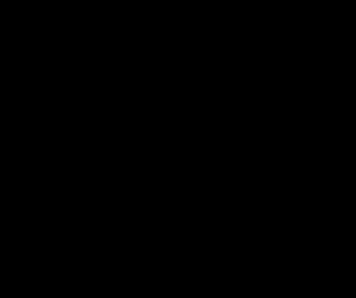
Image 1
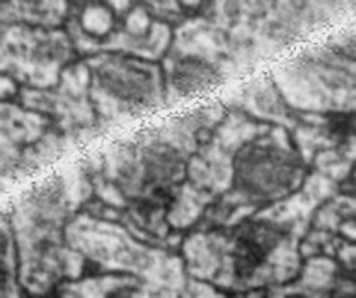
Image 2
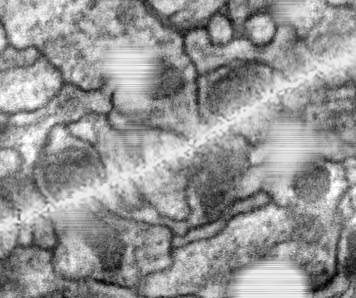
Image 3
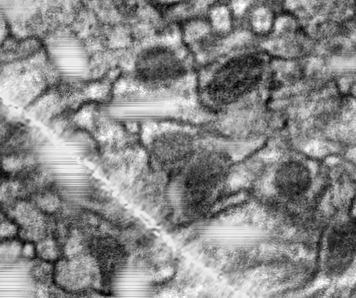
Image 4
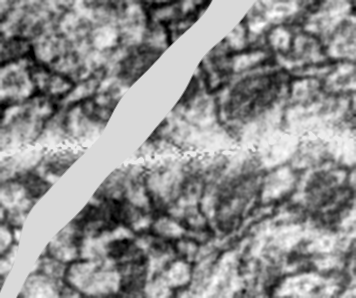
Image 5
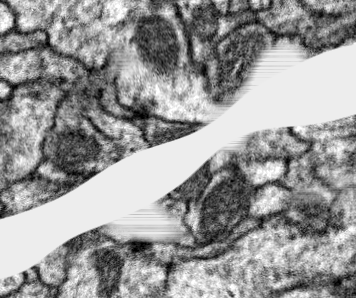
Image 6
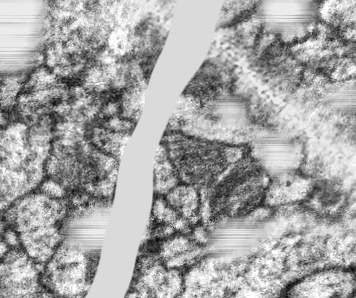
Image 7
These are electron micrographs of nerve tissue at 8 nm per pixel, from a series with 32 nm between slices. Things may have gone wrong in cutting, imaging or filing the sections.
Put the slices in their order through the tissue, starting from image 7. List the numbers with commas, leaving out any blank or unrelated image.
7, 6, 5, 4, 3, 2

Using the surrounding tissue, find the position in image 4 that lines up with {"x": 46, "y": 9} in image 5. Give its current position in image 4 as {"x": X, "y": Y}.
{"x": 60, "y": 10}

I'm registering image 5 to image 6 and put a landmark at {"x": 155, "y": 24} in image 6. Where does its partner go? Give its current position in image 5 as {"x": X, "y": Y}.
{"x": 144, "y": 51}

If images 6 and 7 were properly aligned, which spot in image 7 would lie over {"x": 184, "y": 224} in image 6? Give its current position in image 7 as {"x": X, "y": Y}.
{"x": 195, "y": 214}

